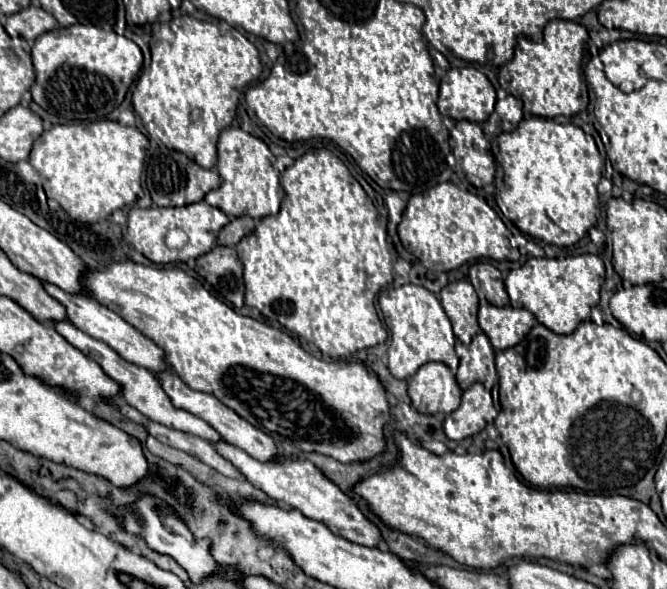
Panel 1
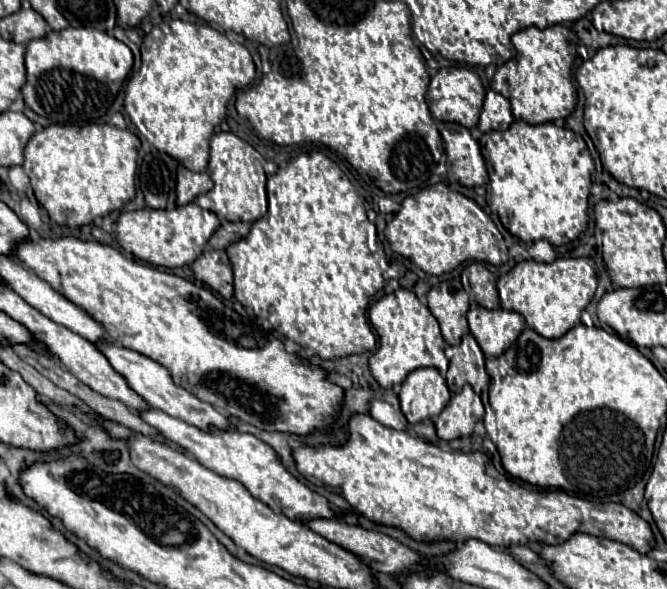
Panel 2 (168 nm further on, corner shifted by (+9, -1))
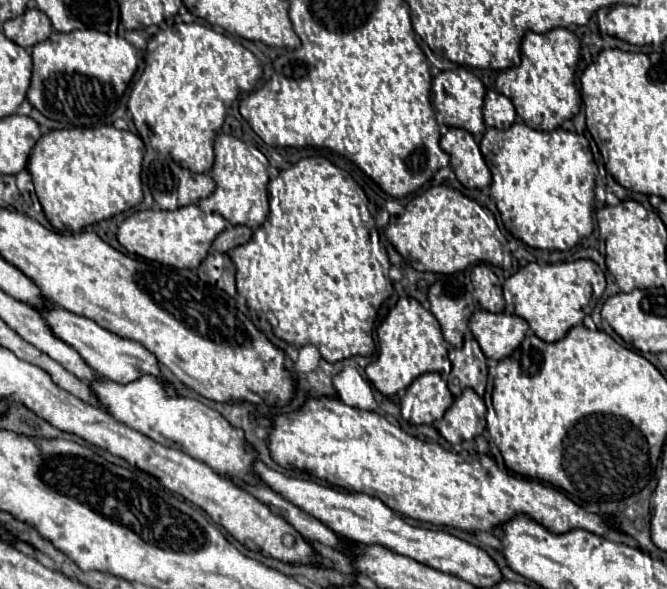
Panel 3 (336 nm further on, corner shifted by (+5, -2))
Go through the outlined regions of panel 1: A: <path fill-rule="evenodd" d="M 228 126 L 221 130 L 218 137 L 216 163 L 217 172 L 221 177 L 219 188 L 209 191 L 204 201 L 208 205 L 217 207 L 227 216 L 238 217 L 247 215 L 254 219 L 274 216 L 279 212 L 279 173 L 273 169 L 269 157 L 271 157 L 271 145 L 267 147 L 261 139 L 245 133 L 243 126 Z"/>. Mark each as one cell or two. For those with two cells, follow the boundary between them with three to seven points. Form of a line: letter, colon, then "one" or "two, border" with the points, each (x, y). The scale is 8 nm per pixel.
A: one

